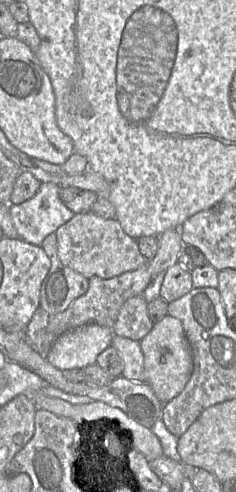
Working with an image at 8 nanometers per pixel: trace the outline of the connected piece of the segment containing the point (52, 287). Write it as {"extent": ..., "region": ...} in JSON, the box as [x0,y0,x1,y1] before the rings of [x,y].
{"extent":[40,232,89,314],"region":[[[56,232],[49,234],[42,242],[41,247],[51,261],[51,267],[41,285],[40,308],[51,314],[65,311],[69,305],[84,295],[89,288],[89,279],[62,264],[57,254]]]}

